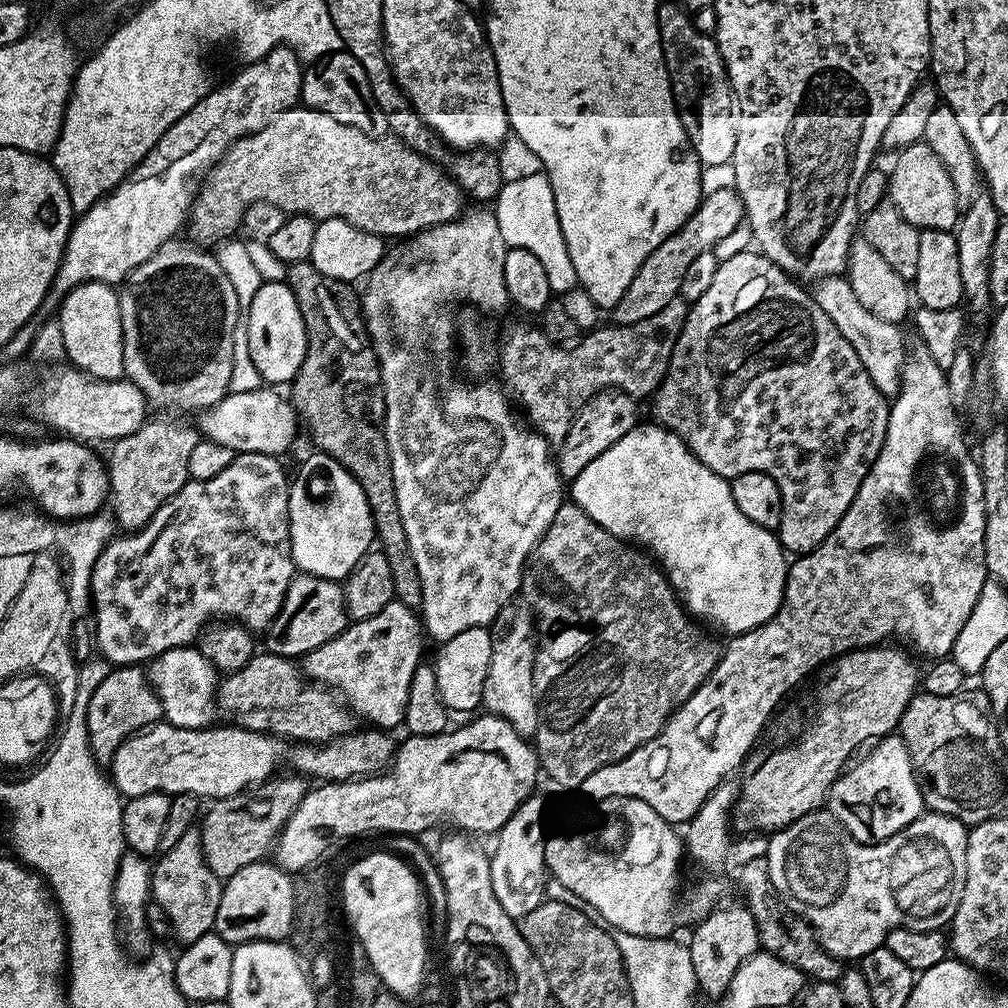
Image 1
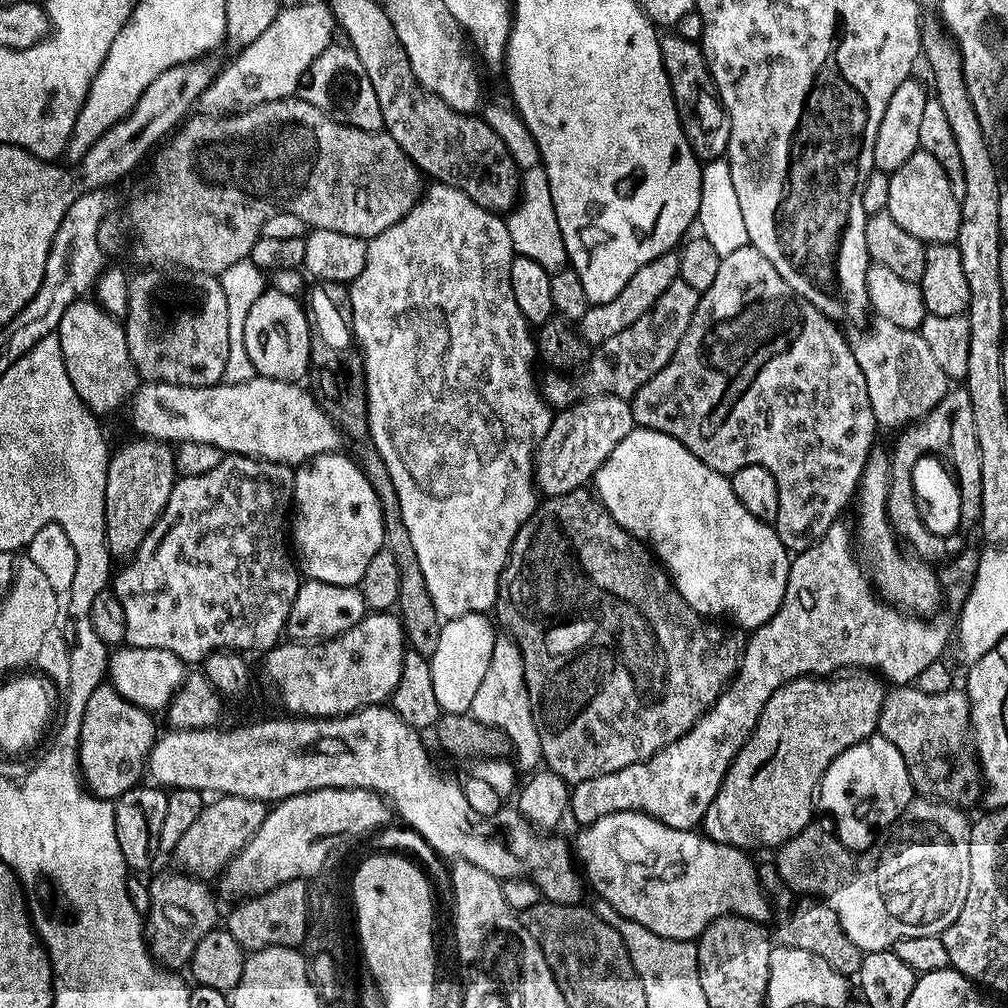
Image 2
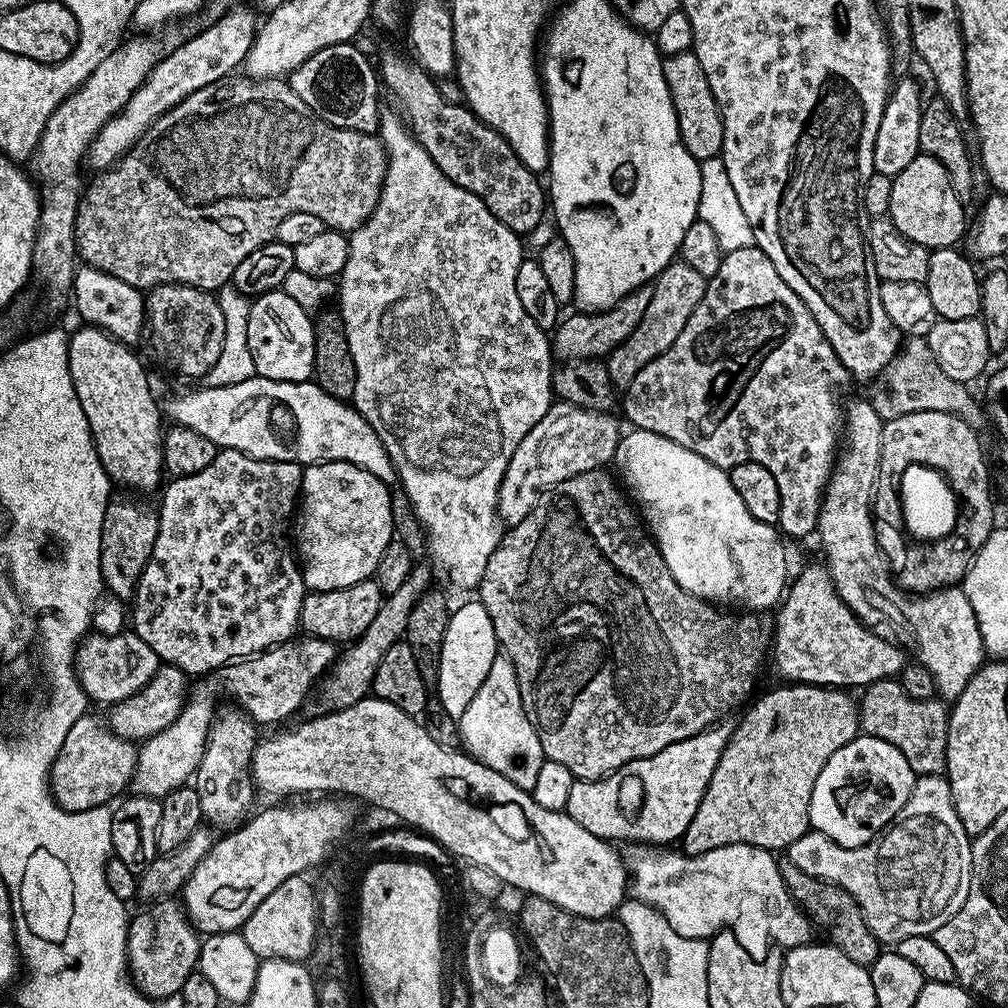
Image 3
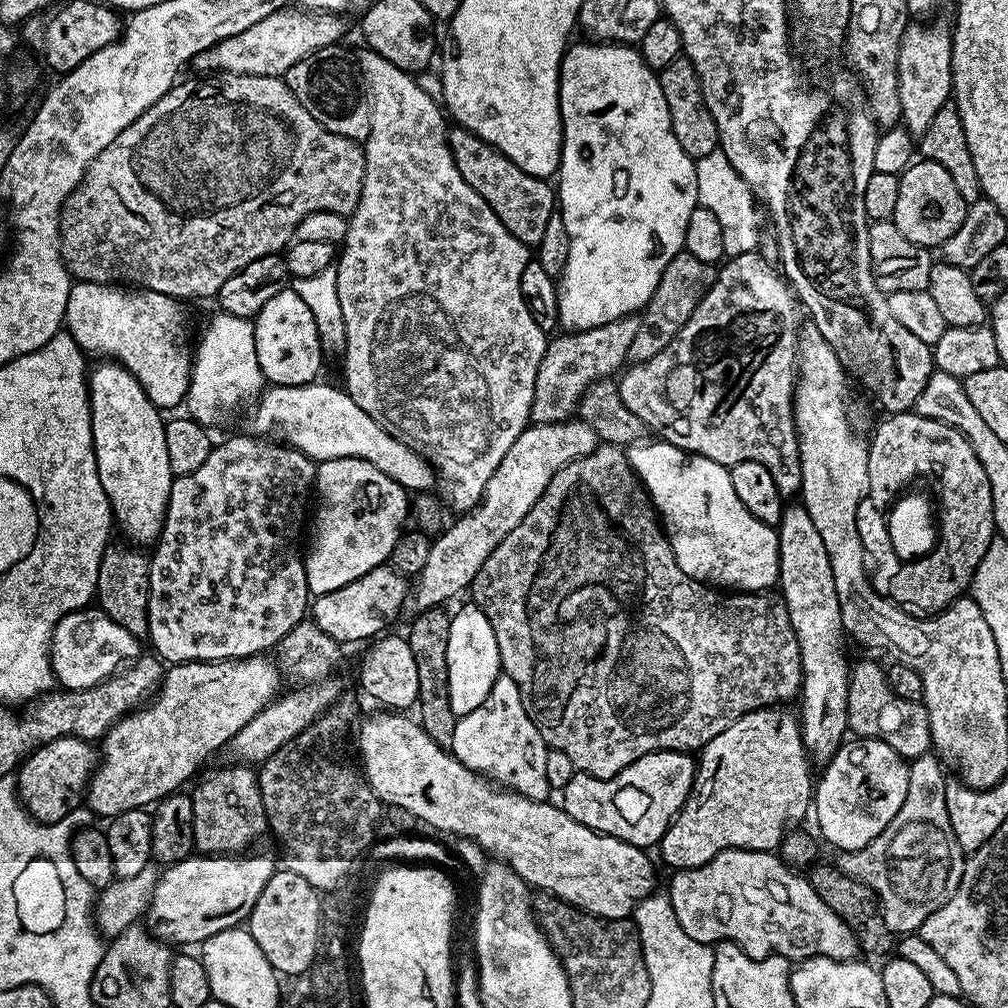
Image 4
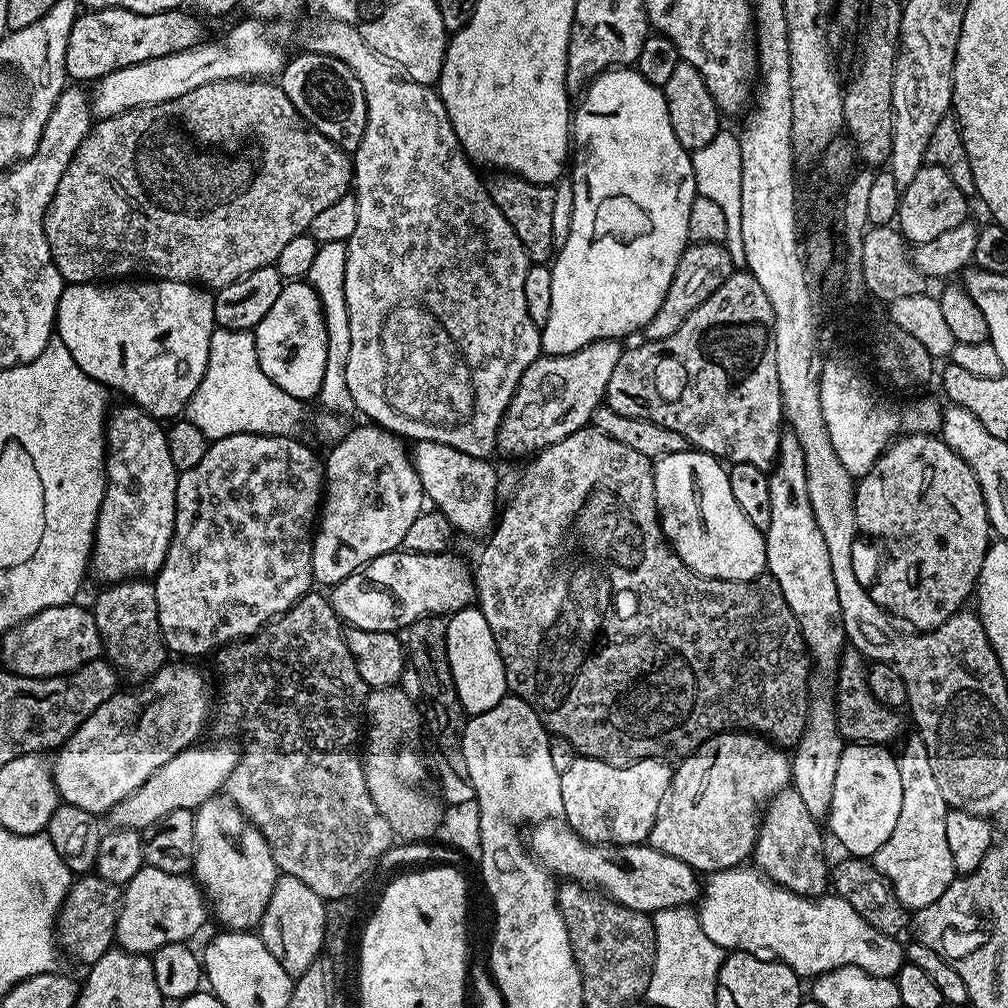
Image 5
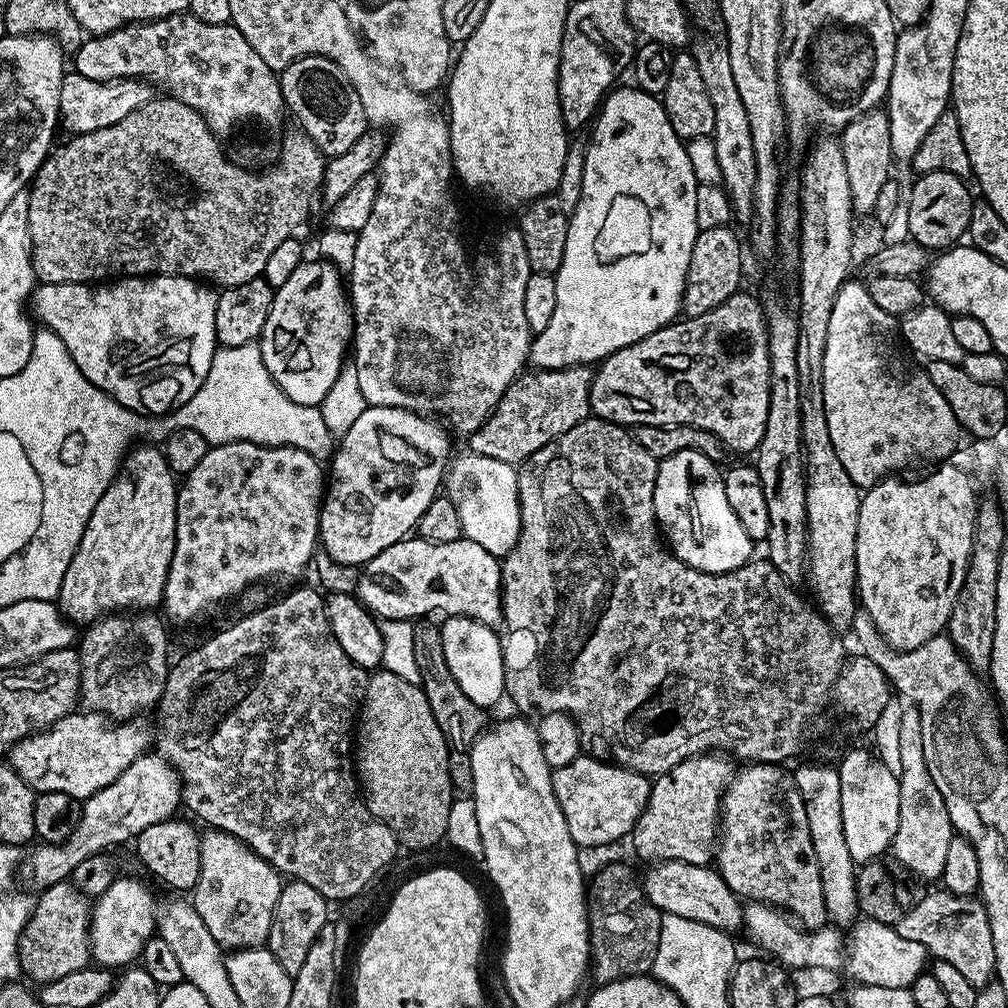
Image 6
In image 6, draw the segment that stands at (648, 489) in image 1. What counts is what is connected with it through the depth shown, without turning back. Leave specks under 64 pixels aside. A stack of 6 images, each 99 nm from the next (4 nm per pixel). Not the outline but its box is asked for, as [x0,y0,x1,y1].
[654,450,754,572]

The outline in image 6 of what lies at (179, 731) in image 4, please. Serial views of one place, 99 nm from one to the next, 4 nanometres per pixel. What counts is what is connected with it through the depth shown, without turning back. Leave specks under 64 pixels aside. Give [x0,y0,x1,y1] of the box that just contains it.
[10,710,154,802]

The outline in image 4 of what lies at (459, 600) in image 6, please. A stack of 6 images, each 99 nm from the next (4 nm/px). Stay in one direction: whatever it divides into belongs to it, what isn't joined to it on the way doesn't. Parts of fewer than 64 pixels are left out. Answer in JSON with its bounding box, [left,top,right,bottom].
[310,566,409,645]

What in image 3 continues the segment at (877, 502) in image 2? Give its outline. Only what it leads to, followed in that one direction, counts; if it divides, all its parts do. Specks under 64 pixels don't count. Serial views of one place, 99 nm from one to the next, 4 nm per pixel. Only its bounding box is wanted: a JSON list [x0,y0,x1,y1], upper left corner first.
[816,399,986,702]

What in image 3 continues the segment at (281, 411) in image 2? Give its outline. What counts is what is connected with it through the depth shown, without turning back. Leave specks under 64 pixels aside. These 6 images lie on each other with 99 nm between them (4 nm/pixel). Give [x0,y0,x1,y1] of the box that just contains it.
[166,374,397,486]

